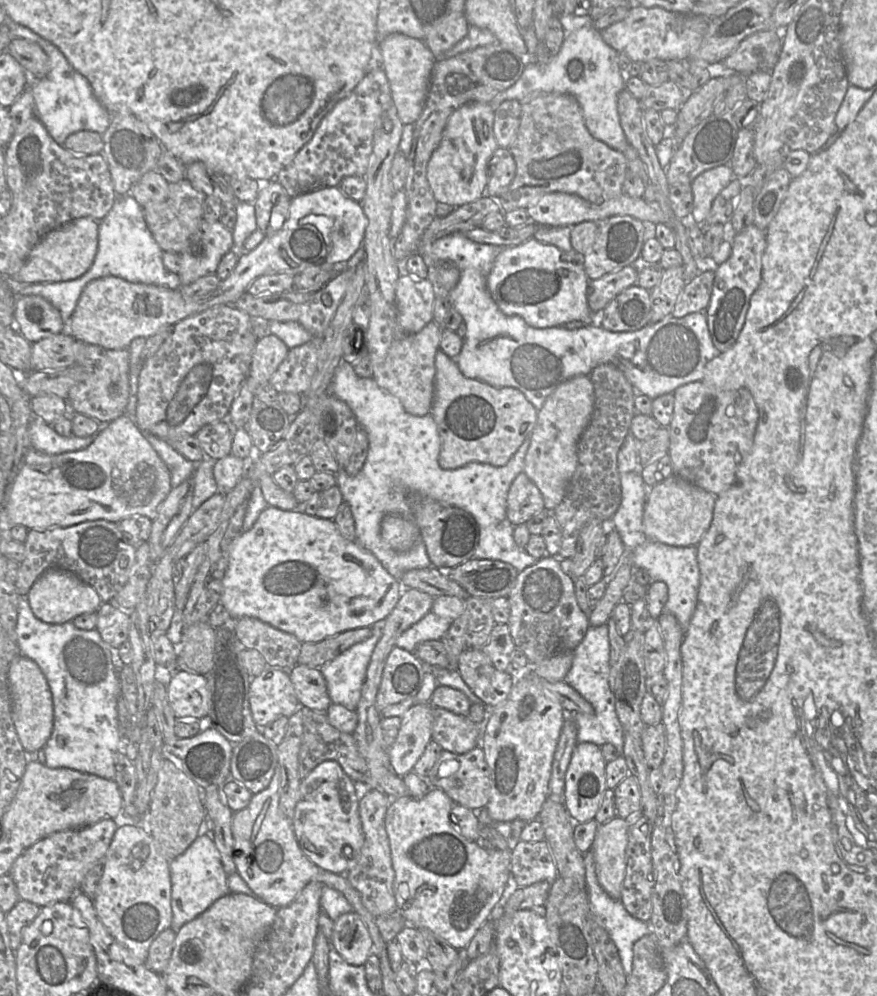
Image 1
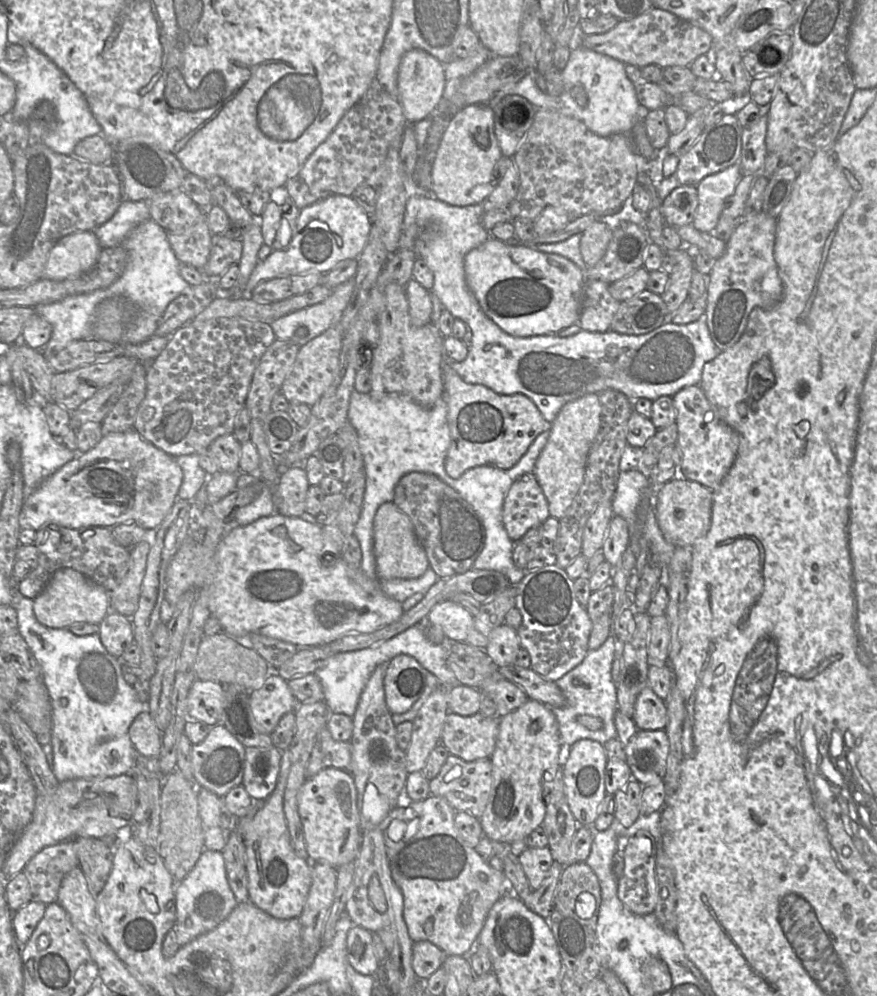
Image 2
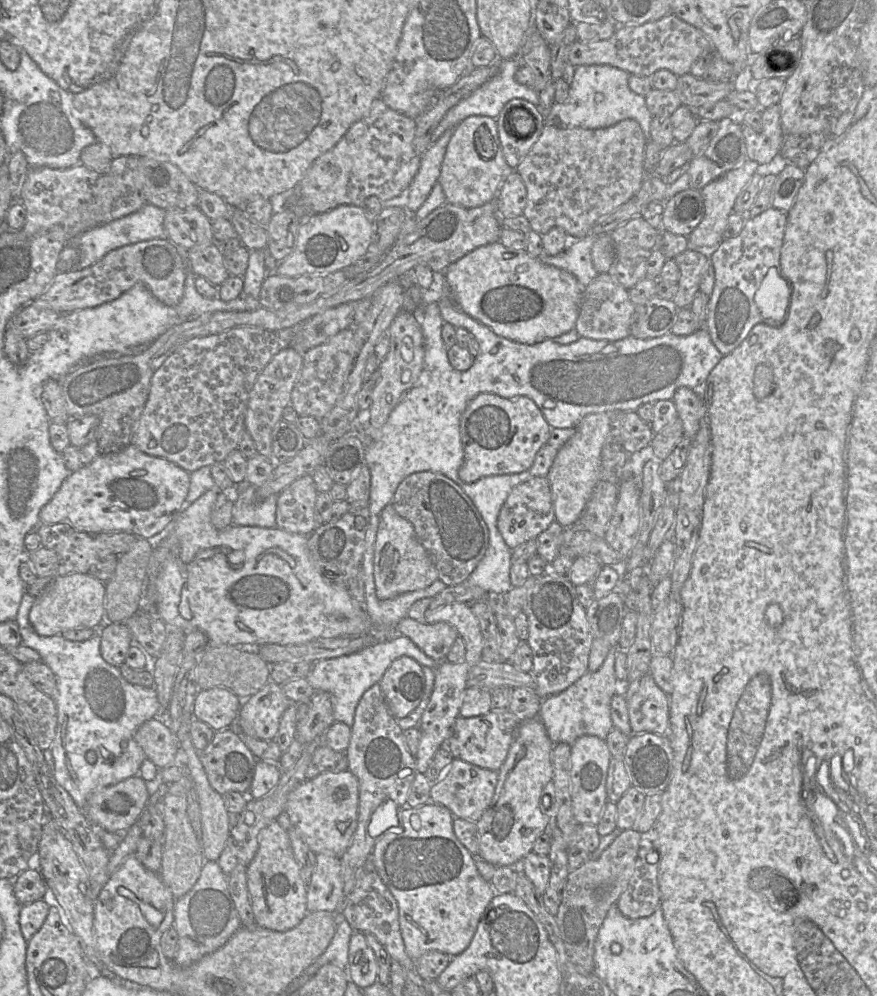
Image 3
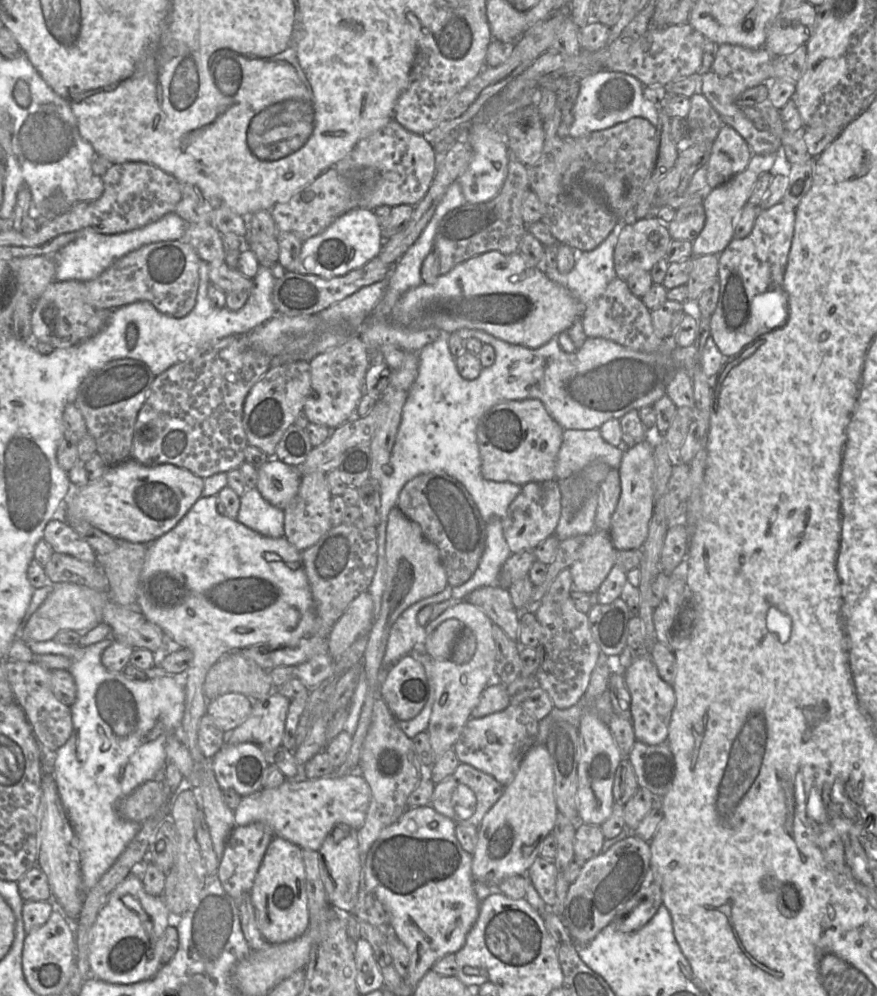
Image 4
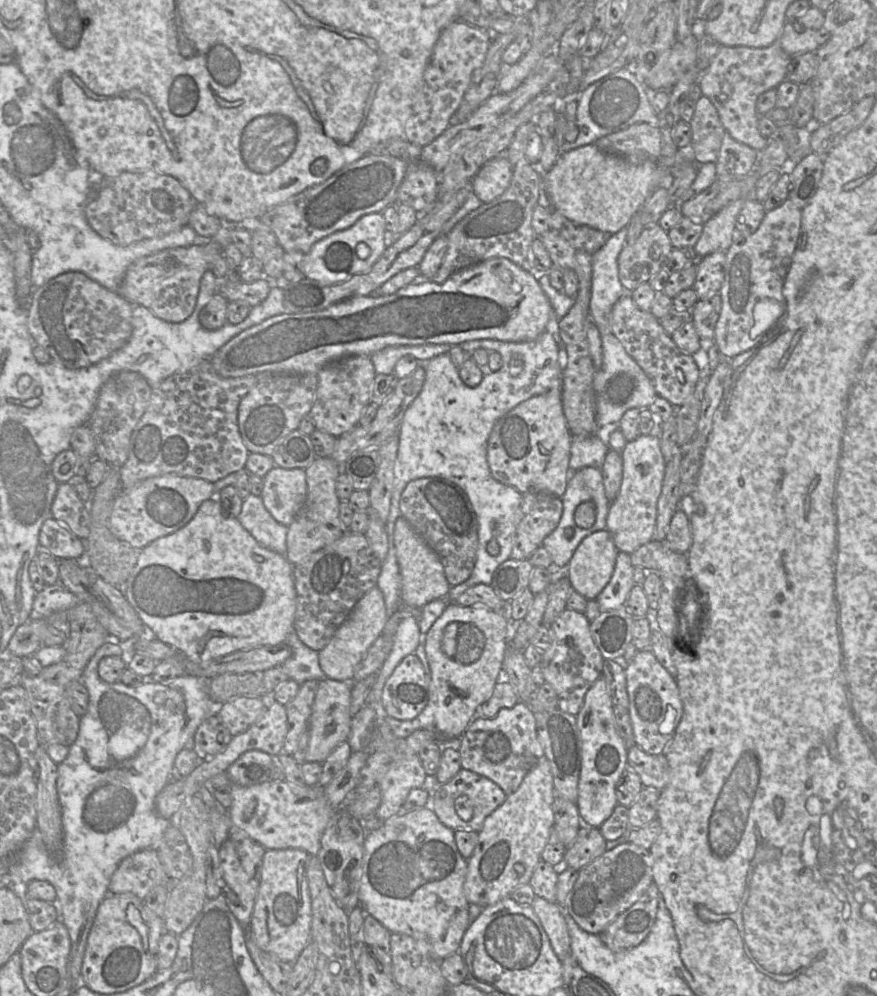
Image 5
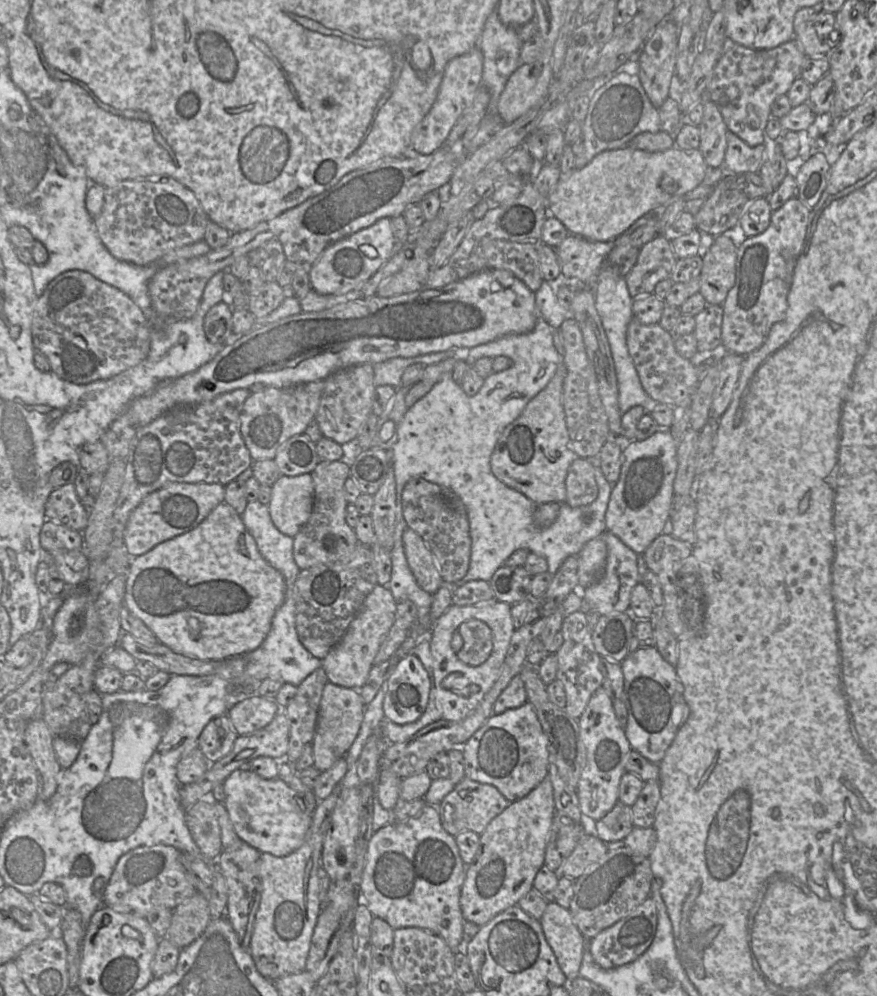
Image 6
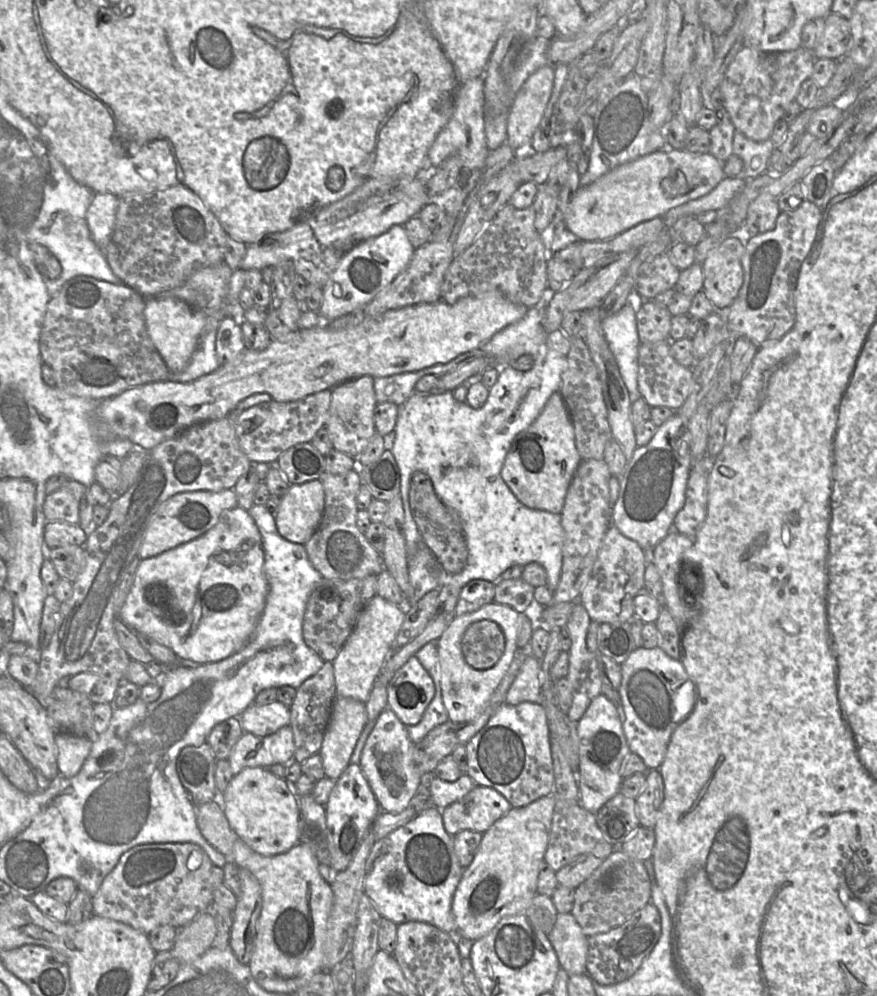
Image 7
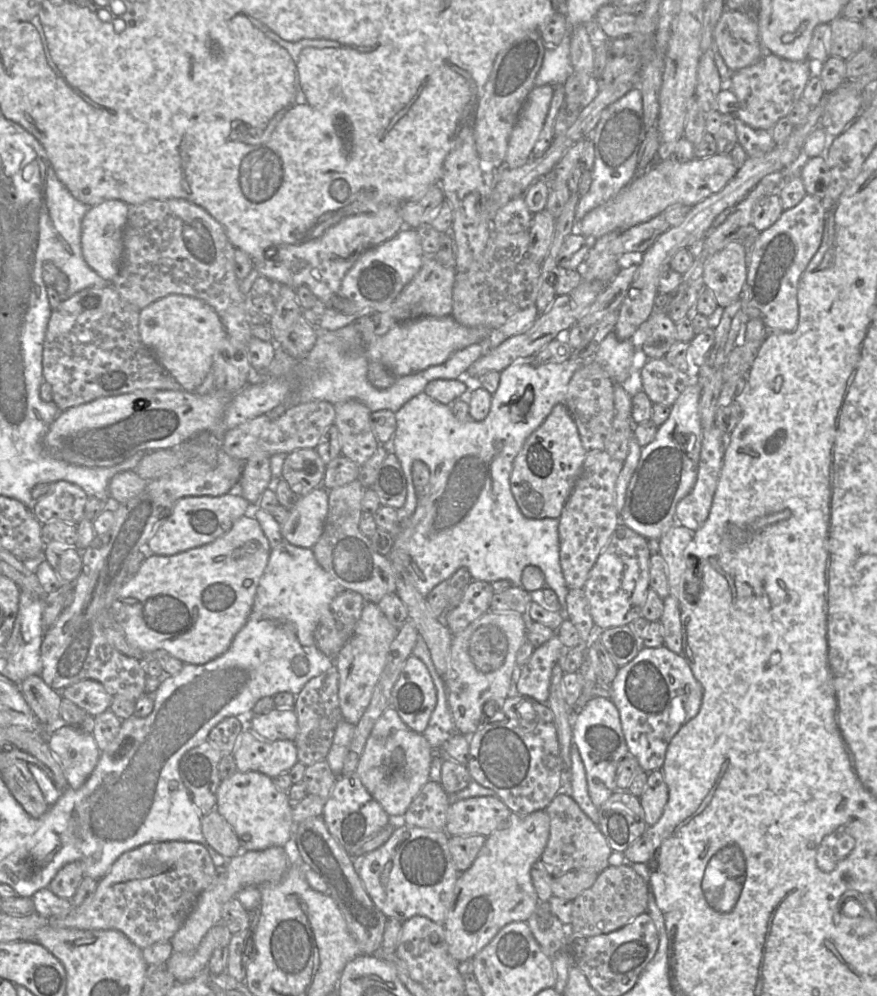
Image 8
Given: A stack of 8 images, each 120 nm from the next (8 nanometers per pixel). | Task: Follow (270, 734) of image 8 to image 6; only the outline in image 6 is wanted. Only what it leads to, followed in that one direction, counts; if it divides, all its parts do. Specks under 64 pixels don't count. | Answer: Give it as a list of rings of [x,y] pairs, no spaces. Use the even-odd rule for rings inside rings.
[[[254,695],[236,703],[226,715],[238,735],[247,735],[267,726],[278,712],[275,700]]]

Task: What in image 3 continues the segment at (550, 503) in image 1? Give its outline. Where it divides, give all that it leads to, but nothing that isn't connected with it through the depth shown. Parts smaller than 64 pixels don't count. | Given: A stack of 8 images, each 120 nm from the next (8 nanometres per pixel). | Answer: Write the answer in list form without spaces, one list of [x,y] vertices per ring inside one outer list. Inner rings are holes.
[[[606,413],[588,414],[575,427],[575,433],[558,451],[547,475],[555,521],[564,528],[573,525],[583,513],[594,488],[600,482],[601,451],[610,431],[610,418]]]

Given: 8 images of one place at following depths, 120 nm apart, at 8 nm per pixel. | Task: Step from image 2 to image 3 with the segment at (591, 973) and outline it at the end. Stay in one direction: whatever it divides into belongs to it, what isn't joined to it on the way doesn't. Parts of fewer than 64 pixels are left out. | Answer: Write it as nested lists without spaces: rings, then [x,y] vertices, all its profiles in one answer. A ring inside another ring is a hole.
[[[624,830],[598,859],[589,859],[567,876],[561,903],[554,917],[567,954],[576,966],[586,972],[593,972],[594,945],[599,929],[609,909],[617,905],[633,876],[640,840],[640,832]]]

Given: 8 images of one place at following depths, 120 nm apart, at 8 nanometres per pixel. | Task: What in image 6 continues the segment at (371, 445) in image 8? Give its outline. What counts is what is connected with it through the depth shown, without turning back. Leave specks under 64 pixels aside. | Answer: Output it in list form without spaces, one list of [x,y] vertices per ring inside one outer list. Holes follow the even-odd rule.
[[[360,364],[340,369],[325,380],[315,420],[322,435],[342,445],[356,439],[372,412],[373,394],[375,391],[374,371],[372,364]]]

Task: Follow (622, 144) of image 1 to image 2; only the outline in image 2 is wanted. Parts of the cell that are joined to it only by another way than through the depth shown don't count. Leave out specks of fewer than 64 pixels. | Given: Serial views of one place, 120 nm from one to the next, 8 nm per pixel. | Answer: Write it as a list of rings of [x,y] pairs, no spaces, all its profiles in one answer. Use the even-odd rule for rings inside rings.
[[[583,46],[573,48],[565,68],[561,71],[561,76],[564,91],[557,97],[551,97],[542,92],[532,74],[528,72],[517,83],[502,87],[485,104],[494,109],[504,97],[520,95],[526,98],[536,109],[555,110],[563,115],[574,117],[583,122],[590,131],[602,137],[609,137],[618,133],[631,135],[635,123],[644,121],[649,112],[639,103],[635,86],[626,74],[625,64],[608,55]]]

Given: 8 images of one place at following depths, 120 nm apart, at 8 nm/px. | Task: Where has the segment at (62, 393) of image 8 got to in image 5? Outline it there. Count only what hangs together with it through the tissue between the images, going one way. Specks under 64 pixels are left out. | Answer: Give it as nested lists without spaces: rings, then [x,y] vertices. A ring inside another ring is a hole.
[[[65,272],[35,288],[28,304],[28,329],[34,342],[67,369],[90,367],[122,348],[132,335],[133,305],[81,272]]]

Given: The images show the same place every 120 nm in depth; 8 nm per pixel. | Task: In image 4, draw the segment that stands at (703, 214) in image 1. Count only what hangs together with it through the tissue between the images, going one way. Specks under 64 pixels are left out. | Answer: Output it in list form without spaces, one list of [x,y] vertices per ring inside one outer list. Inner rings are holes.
[[[753,154],[747,167],[724,184],[704,193],[703,207],[705,224],[699,235],[692,242],[693,256],[719,255],[734,238],[735,222],[743,207],[748,203],[759,176],[769,172],[774,166],[778,154]]]

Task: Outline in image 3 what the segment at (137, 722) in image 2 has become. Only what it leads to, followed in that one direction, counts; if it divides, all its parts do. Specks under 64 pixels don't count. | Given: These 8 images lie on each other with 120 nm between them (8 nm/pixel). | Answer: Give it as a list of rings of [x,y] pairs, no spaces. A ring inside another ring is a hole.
[[[159,717],[140,725],[134,738],[147,758],[159,769],[174,764],[179,751],[179,739]]]

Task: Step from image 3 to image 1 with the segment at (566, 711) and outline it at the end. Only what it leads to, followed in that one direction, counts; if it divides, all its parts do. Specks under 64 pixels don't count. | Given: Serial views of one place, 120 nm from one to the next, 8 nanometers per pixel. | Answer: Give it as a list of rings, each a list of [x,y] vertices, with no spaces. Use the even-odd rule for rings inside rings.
[[[589,626],[583,640],[573,651],[572,666],[564,678],[564,682],[576,690],[594,709],[593,714],[567,714],[571,716],[577,726],[577,741],[590,742],[599,747],[612,744],[623,756],[624,733],[623,727],[615,710],[615,697],[610,689],[608,677],[610,671],[610,644],[608,627]]]

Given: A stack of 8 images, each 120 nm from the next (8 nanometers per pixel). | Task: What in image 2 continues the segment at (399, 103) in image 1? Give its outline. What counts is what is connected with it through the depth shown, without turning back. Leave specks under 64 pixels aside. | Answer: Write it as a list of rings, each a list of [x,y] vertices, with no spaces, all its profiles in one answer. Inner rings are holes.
[[[421,49],[407,51],[401,58],[398,69],[398,101],[408,124],[414,124],[429,117],[440,102],[444,86],[444,65]]]

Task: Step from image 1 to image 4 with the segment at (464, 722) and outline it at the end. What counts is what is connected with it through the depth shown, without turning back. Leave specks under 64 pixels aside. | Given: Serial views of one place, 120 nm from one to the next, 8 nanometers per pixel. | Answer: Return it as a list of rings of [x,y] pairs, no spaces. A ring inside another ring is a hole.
[[[508,705],[502,711],[482,718],[470,717],[454,744],[453,750],[460,763],[469,764],[489,774],[506,786],[513,780],[525,754],[536,744],[538,722],[521,705]]]

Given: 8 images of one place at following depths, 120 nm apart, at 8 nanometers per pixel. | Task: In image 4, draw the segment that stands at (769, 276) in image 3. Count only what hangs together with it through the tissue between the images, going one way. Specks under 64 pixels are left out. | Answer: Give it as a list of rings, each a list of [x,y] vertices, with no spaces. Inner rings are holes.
[[[769,291],[757,295],[752,302],[752,315],[761,326],[780,328],[788,318],[788,302],[785,294]]]

